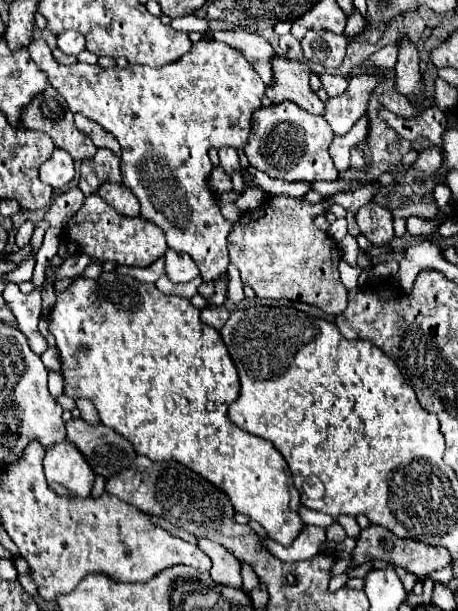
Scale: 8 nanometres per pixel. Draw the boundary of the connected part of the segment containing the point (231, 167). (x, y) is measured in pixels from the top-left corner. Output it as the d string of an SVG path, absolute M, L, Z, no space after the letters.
M231 147L219 149L219 159L221 159L221 161L219 161L219 167L223 167L223 171L225 171L229 177L231 177L233 173L241 173L241 177L243 177L243 181L245 181L245 187L253 187L253 185L255 185L253 179L251 179L251 175L249 175L249 171L239 165L239 155L237 155L235 149L231 149Z

